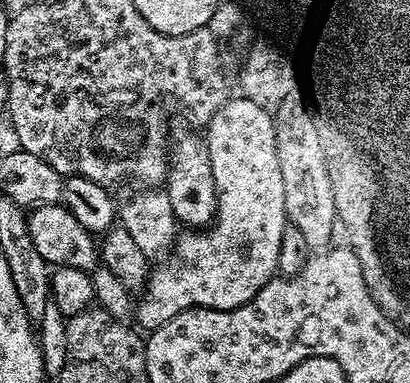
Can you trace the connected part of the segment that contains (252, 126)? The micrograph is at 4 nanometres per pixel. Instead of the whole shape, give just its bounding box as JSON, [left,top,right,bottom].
[134,97,286,331]

